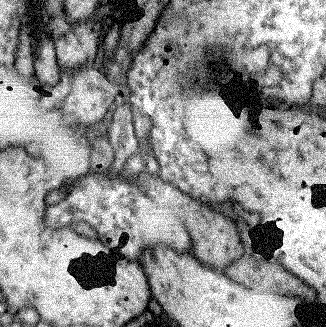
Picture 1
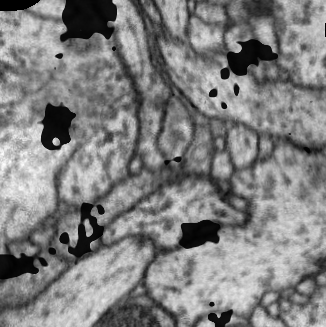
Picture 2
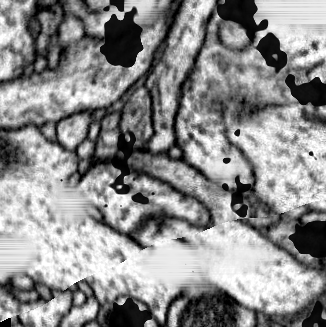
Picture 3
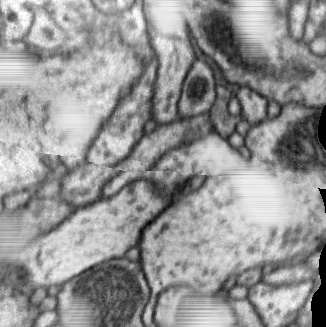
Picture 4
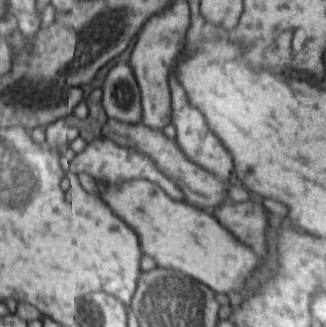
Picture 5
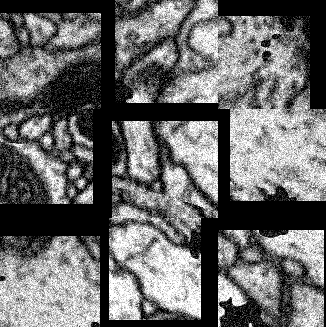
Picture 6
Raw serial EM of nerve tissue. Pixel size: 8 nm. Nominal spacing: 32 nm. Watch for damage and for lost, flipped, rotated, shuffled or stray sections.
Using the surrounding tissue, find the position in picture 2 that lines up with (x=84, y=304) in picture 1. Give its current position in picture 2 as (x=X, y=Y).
(x=214, y=292)

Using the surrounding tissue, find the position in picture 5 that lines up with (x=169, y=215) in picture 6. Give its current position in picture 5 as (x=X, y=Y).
(x=147, y=152)

